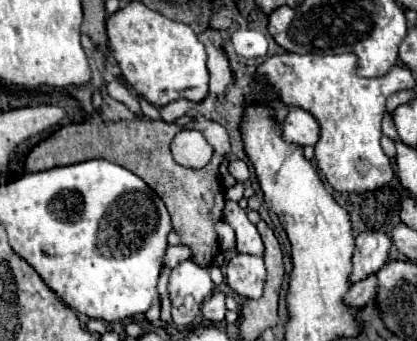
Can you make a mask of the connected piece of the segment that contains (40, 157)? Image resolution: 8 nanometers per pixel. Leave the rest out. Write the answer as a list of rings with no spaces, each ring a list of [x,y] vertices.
[[[199,117],[199,131],[215,149],[211,163],[203,169],[187,169],[175,163],[171,155],[171,139],[185,127],[165,121],[149,121],[149,119],[133,119],[133,121],[117,121],[117,123],[71,123],[63,125],[59,131],[39,141],[25,159],[25,171],[45,171],[59,165],[73,165],[87,159],[111,159],[111,163],[119,163],[129,171],[135,171],[167,205],[173,229],[179,233],[181,243],[193,249],[193,261],[197,265],[209,265],[219,253],[219,241],[215,223],[223,219],[223,201],[225,193],[217,181],[217,167],[225,161],[231,151],[227,131],[209,119]]]

